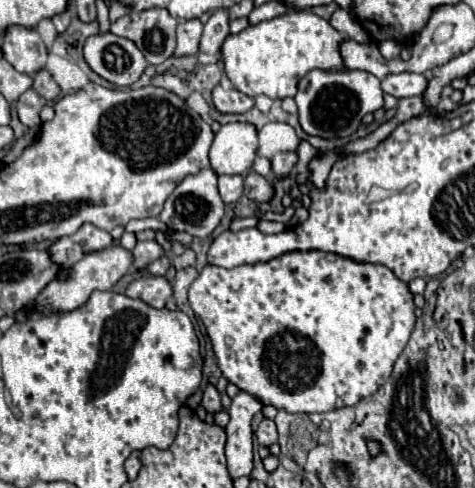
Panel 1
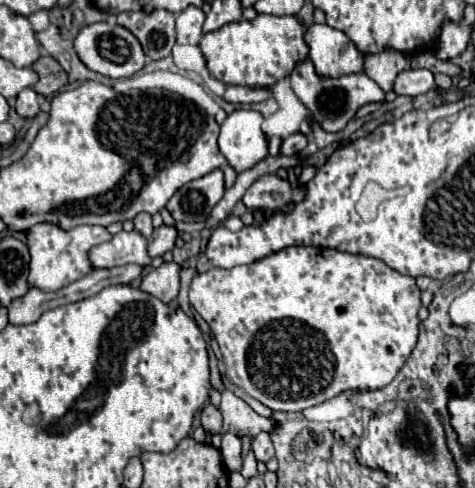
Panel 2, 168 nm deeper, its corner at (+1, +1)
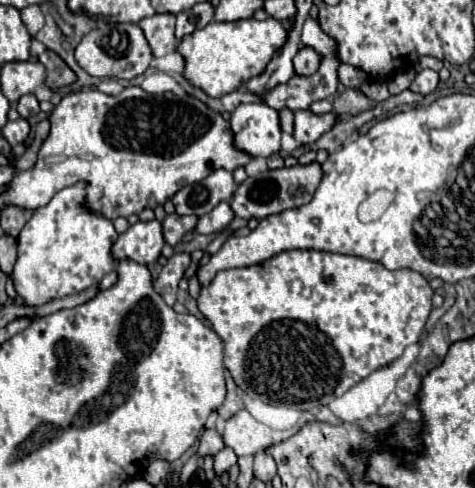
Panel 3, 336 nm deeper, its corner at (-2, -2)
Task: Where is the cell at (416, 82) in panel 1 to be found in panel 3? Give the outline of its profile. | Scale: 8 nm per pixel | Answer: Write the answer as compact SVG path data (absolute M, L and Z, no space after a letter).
M422 70L422 72L414 78L410 90L426 96L426 94L430 94L432 90L436 90L436 86L438 86L438 72L434 72L434 70Z

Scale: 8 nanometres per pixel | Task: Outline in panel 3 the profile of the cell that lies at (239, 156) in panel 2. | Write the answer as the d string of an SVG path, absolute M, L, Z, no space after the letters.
M262 102L240 104L230 118L234 144L252 156L264 156L280 150L280 120L278 112Z

